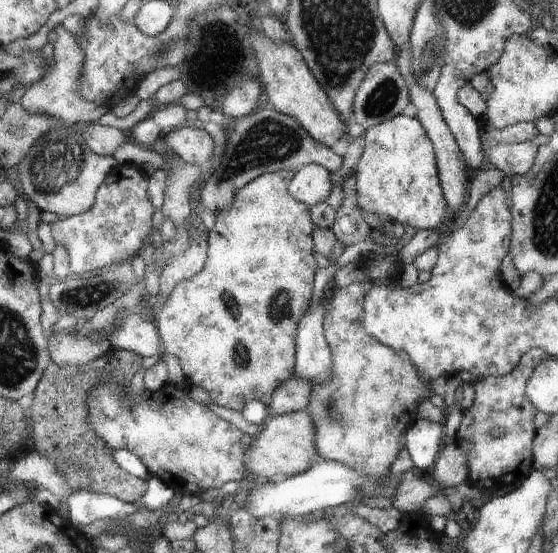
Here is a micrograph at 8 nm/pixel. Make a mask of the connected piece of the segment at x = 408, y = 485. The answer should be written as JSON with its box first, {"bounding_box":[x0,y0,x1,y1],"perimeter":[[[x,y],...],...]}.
{"bounding_box":[393,469,436,513],"perimeter":[[[411,469],[400,475],[400,483],[393,493],[393,506],[401,513],[413,513],[424,500],[436,496],[436,488],[425,483]]]}

